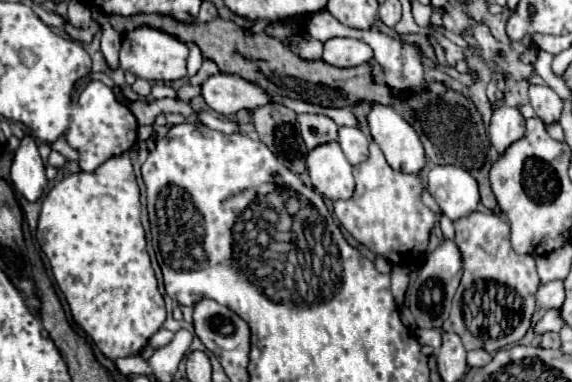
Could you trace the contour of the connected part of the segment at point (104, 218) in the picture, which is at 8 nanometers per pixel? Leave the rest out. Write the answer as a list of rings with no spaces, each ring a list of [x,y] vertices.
[[[127,152],[107,160],[91,174],[79,172],[61,178],[43,198],[37,242],[51,262],[55,280],[69,302],[75,322],[93,338],[107,358],[117,360],[137,354],[165,322],[165,302],[157,290],[157,278],[145,248],[139,186]]]

